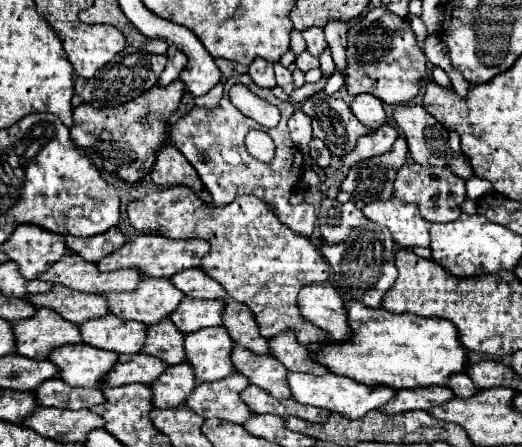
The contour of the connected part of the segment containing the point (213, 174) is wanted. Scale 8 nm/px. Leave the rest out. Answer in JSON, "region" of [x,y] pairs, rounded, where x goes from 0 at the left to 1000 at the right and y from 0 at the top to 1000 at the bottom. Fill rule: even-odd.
{"region":[[[477,163],[466,168],[446,168],[431,181],[431,213],[420,230],[416,244],[389,244],[389,239],[370,239],[347,271],[339,271],[335,289],[328,293],[328,311],[335,320],[335,329],[354,347],[354,356],[374,374],[374,383],[381,387],[385,405],[393,409],[393,418],[400,423],[404,441],[408,441],[408,459],[416,463],[431,463],[435,454],[446,454],[458,436],[466,432],[481,432],[492,436],[500,445],[508,445],[531,477],[531,485],[554,503],[561,517],[577,521],[577,526],[596,526],[600,508],[603,508],[603,468],[592,454],[573,454],[573,459],[557,459],[554,441],[557,427],[569,414],[569,400],[577,400],[580,391],[580,347],[569,338],[569,329],[561,329],[561,315],[554,311],[554,289],[550,289],[550,266],[561,257],[561,235],[550,226],[531,221],[519,199],[500,199],[492,190],[485,190],[485,177]],[[450,186],[466,186],[473,190],[489,213],[500,213],[504,221],[511,221],[515,230],[531,235],[538,248],[538,275],[523,289],[511,289],[496,275],[489,275],[481,262],[466,257],[454,239],[446,239],[446,230],[439,226],[439,199]],[[477,289],[500,289],[508,293],[531,324],[531,342],[527,356],[515,365],[500,365],[489,351],[481,351],[466,324],[469,302]]]}

